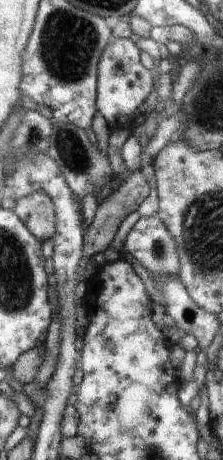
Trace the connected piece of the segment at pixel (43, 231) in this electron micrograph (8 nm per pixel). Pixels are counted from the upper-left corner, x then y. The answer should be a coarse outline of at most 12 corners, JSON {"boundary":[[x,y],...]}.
{"boundary":[[44,190],[19,198],[16,213],[41,243],[58,233],[56,202]]}

